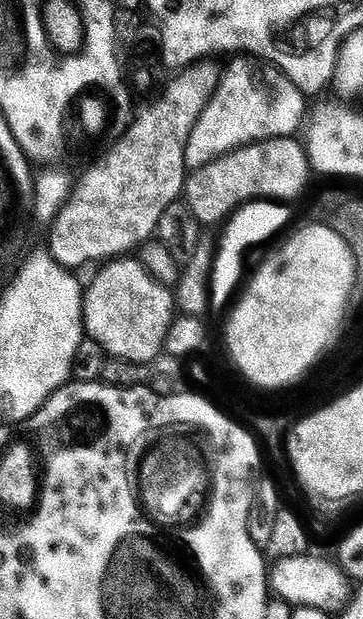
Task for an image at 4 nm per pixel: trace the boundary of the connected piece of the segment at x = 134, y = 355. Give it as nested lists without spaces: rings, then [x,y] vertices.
[[[115,259],[104,264],[98,270],[100,273],[92,279],[91,285],[89,281],[83,295],[83,328],[90,340],[105,347],[108,358],[151,363],[158,353],[164,352],[169,327],[177,316],[175,294],[147,269],[142,260],[131,260],[135,259]]]

